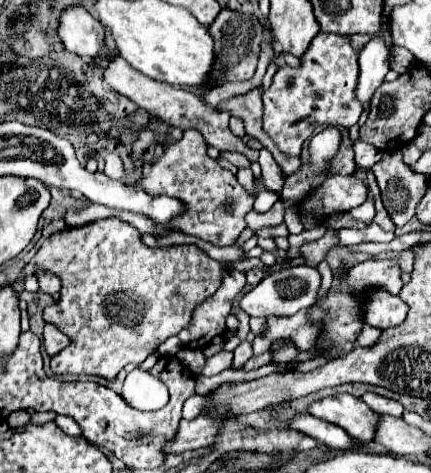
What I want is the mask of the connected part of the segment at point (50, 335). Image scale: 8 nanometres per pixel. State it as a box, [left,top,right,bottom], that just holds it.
[45,324,69,356]

